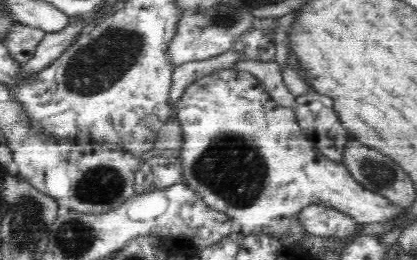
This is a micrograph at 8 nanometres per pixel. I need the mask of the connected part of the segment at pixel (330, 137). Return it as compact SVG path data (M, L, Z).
M312 91L298 97L294 108L300 127L306 131L307 137L315 142L318 151L328 158L328 161L343 164L348 146L352 144L354 137L351 131L344 126L343 120L340 120L339 112L336 112L336 100Z

